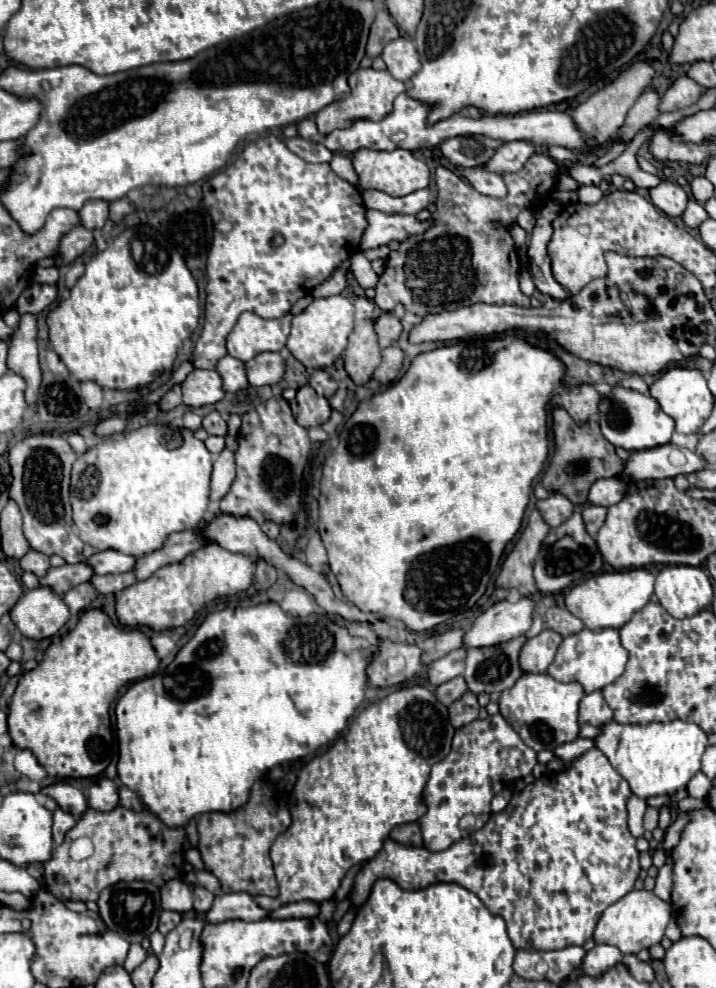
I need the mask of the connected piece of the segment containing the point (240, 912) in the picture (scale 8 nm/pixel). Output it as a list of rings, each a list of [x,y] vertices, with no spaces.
[[[244,892],[222,894],[214,900],[214,906],[206,914],[208,922],[222,922],[222,920],[264,920],[268,918],[268,910],[256,904],[254,896]]]

